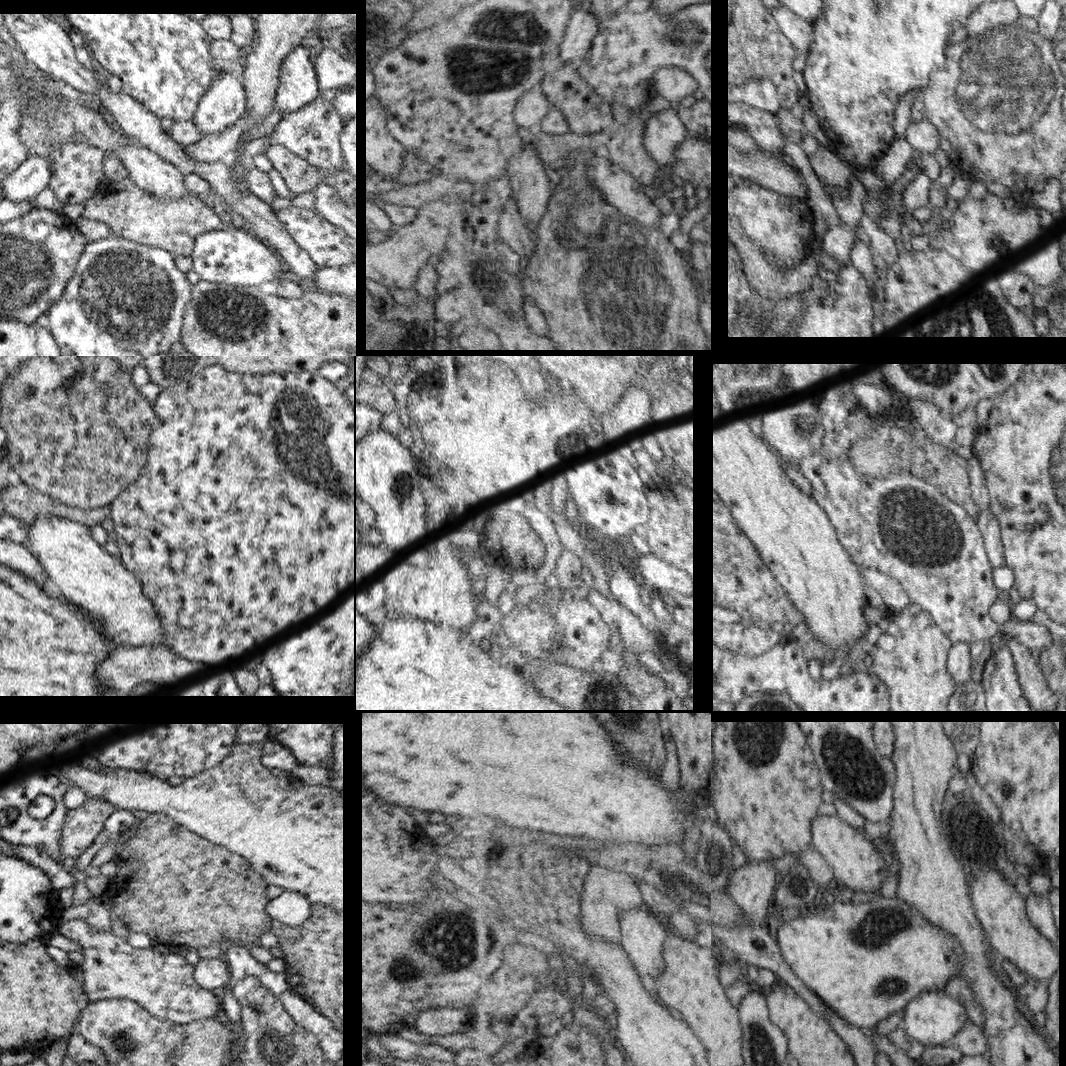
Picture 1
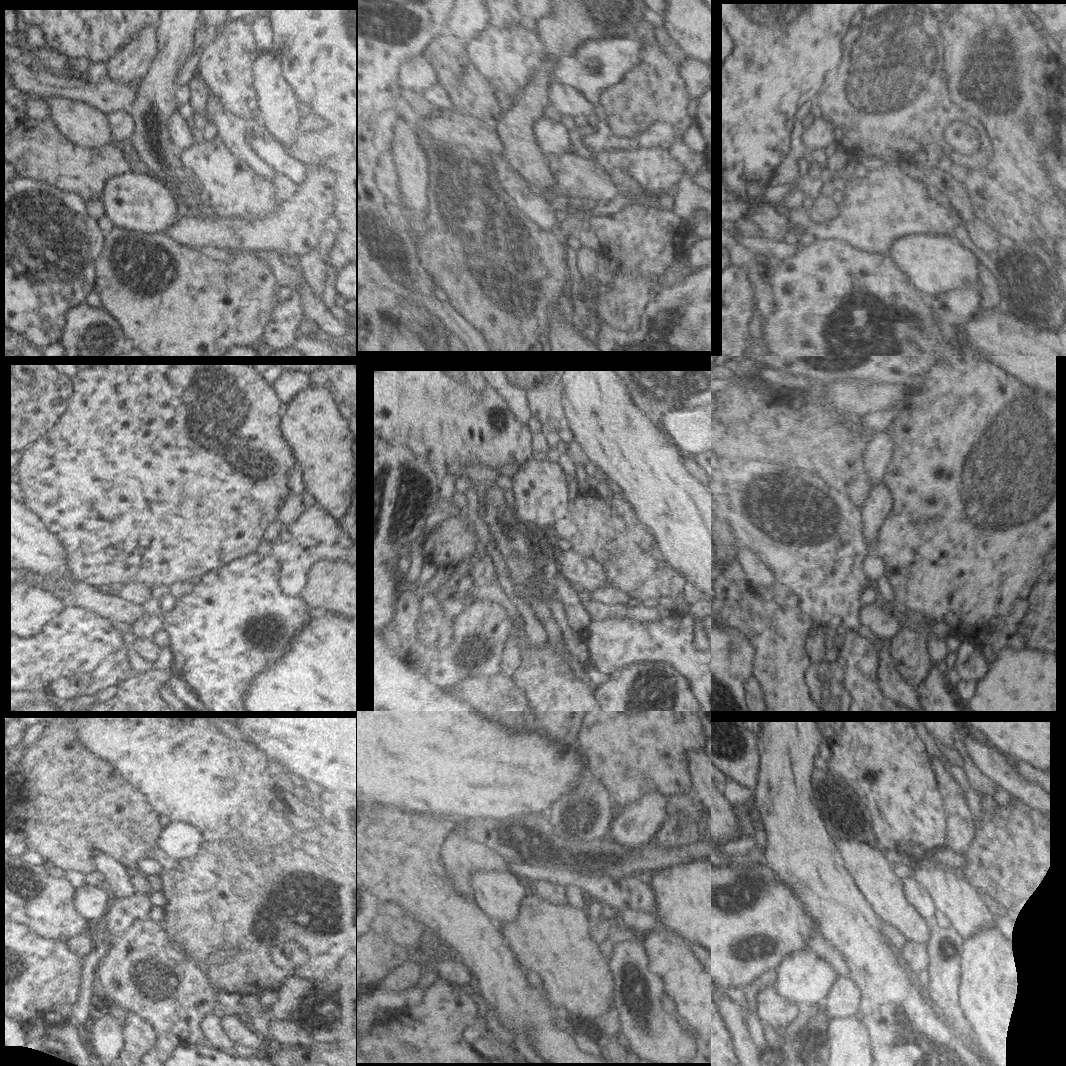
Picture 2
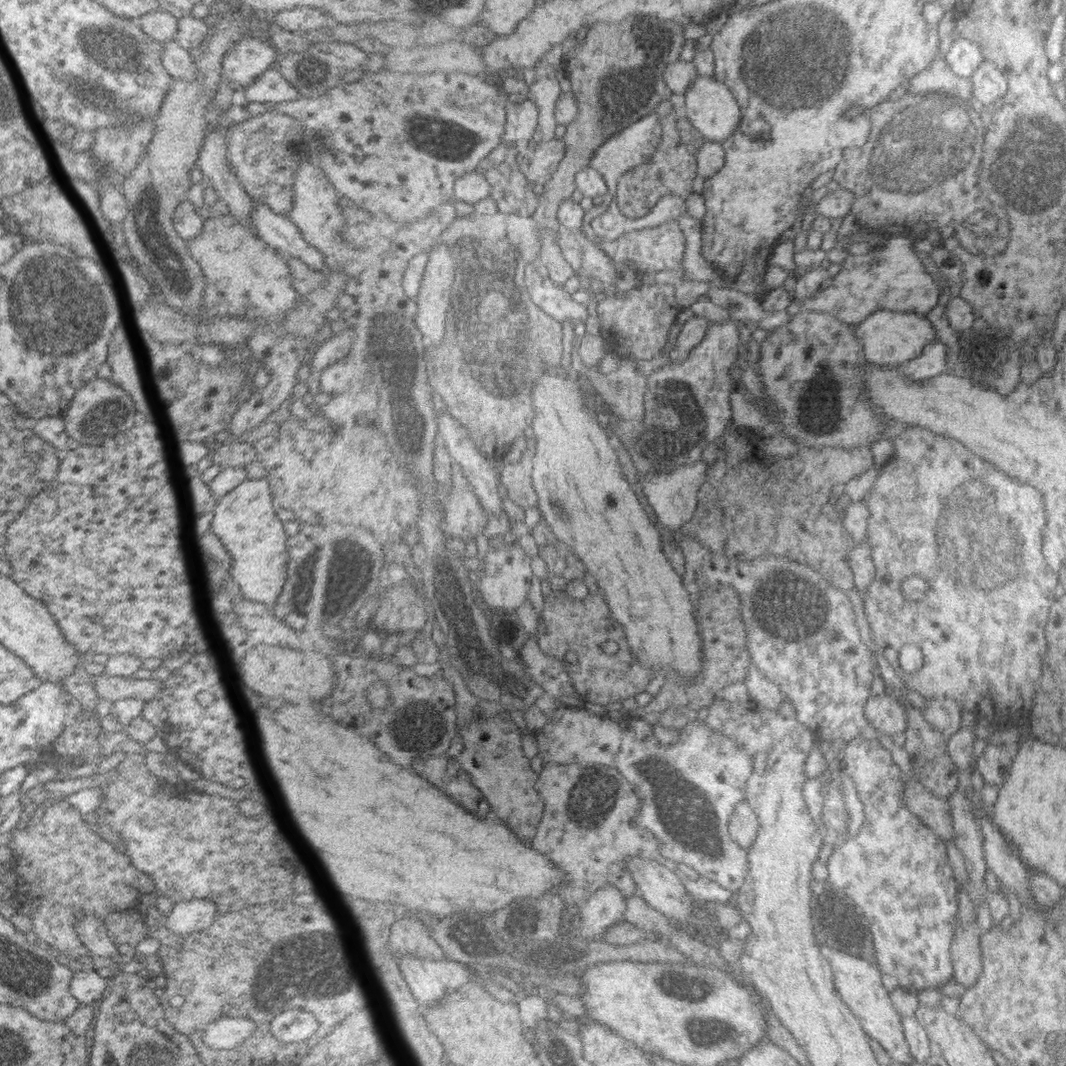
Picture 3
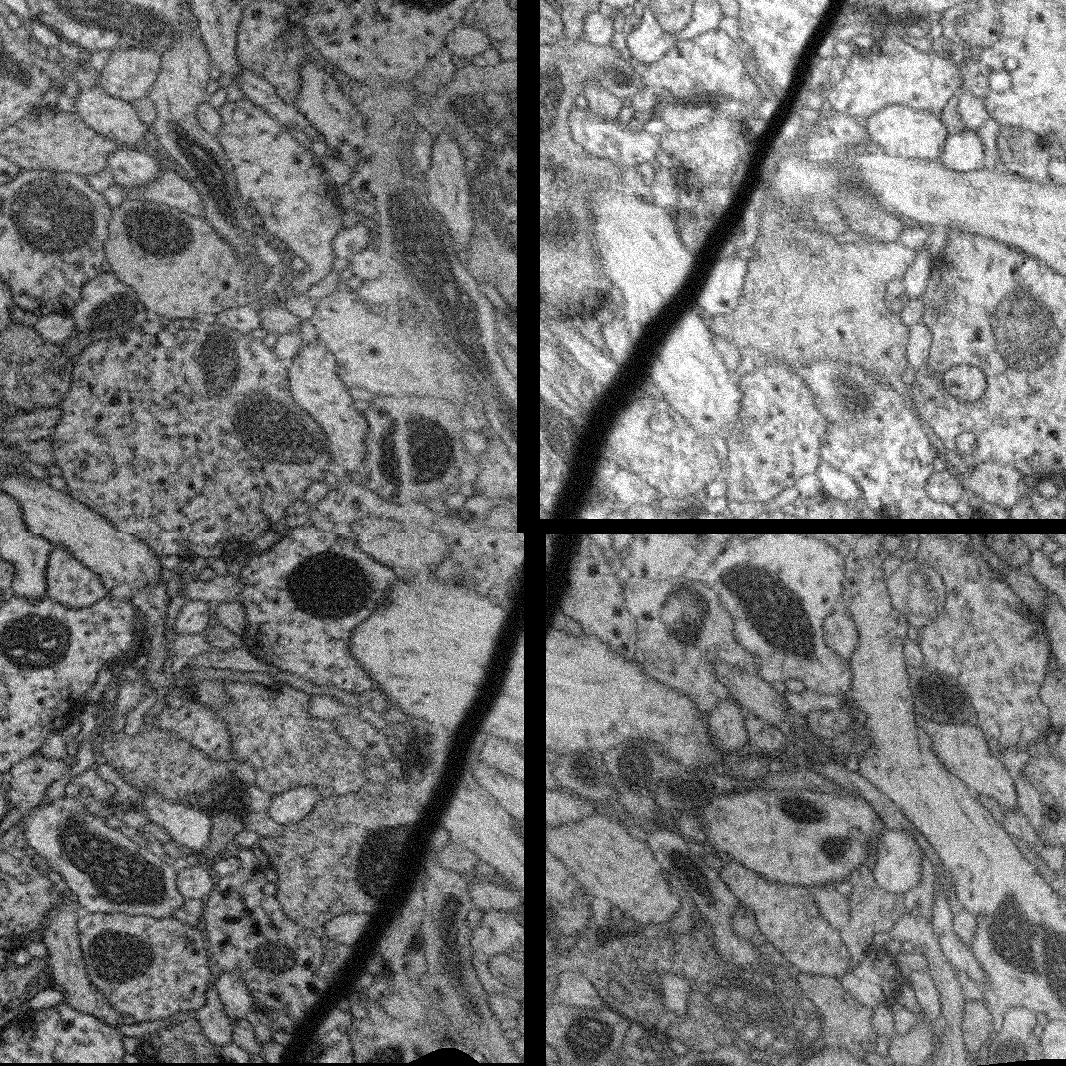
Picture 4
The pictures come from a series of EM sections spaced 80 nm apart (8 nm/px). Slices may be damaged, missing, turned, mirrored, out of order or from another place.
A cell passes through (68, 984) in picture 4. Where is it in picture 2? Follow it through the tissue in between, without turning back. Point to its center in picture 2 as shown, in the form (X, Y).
(11, 1035)

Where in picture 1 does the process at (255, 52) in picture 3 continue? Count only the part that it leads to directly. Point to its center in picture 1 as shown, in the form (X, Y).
(297, 82)

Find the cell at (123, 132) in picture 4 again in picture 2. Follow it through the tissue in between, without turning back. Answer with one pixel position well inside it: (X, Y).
(84, 126)

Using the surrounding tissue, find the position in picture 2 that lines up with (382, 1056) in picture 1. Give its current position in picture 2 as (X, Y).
(242, 1015)

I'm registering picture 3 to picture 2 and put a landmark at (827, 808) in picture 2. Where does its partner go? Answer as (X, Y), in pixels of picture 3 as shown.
(822, 917)

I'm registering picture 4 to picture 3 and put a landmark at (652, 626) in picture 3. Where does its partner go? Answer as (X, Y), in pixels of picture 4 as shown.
(708, 415)

